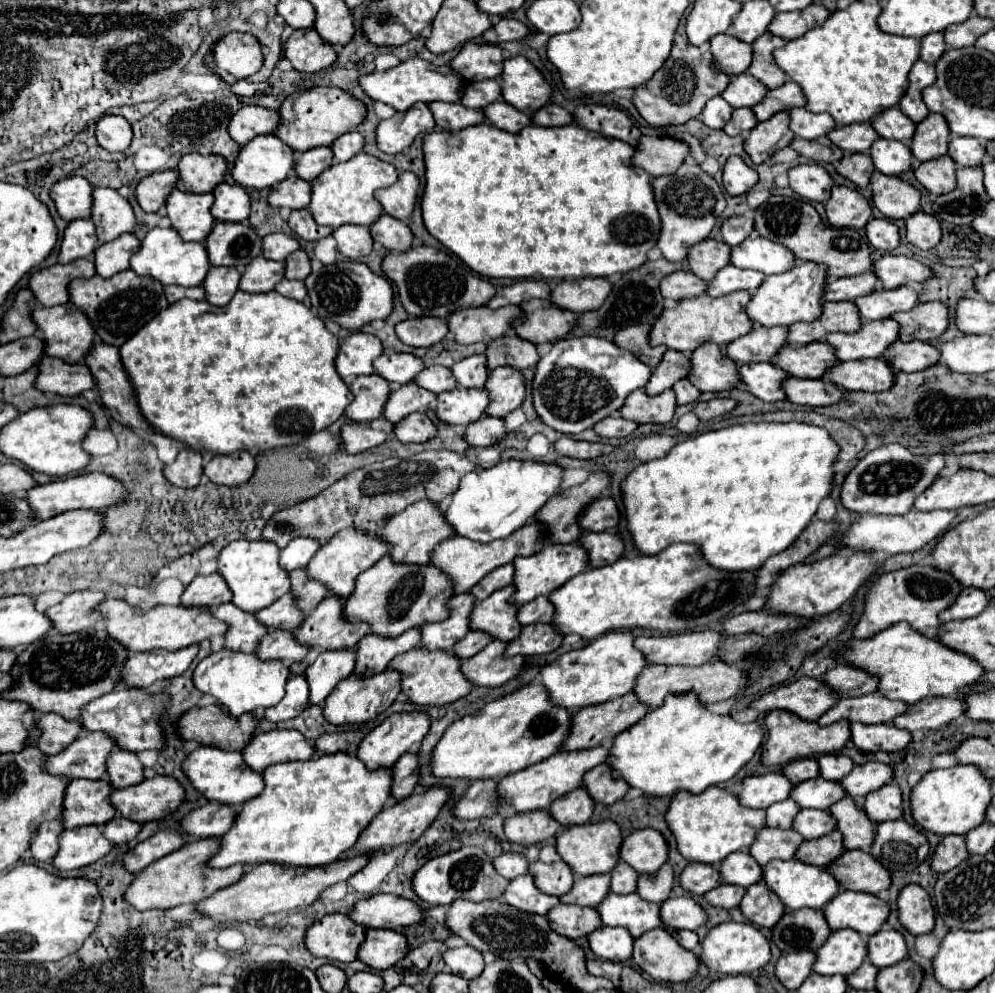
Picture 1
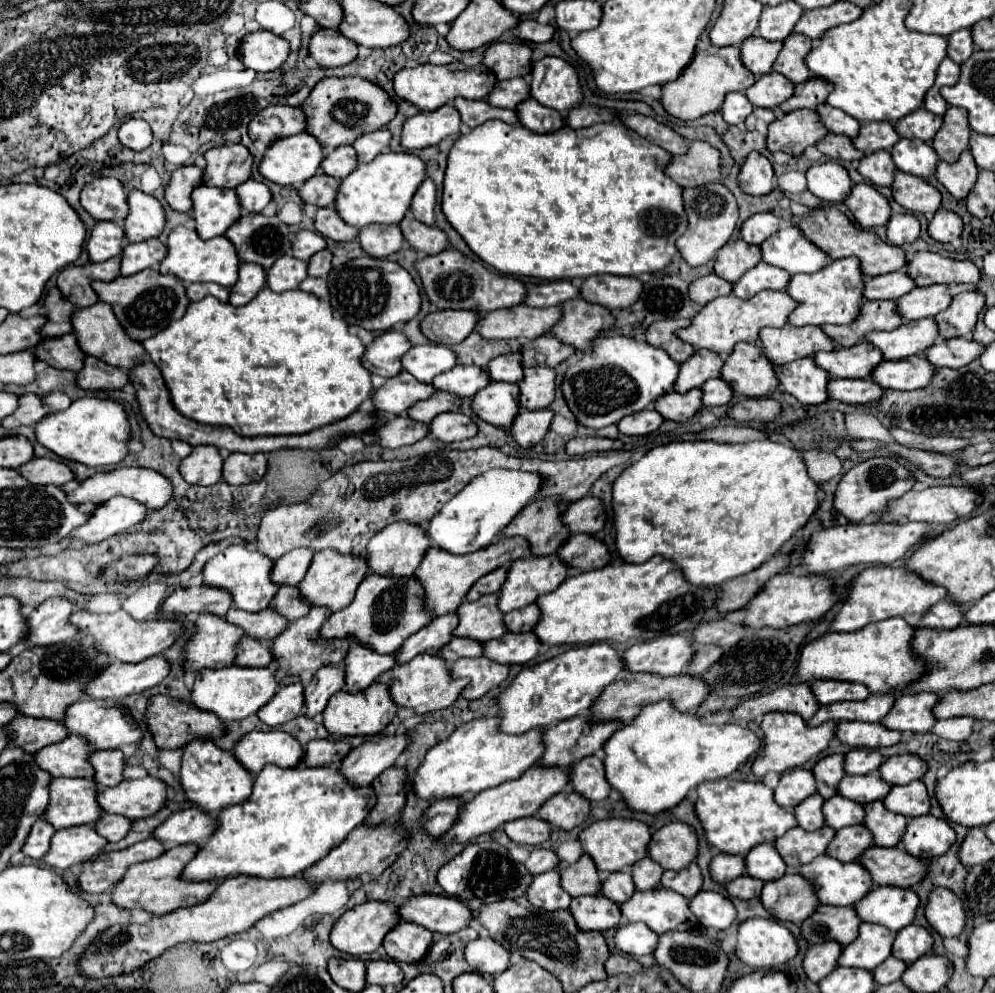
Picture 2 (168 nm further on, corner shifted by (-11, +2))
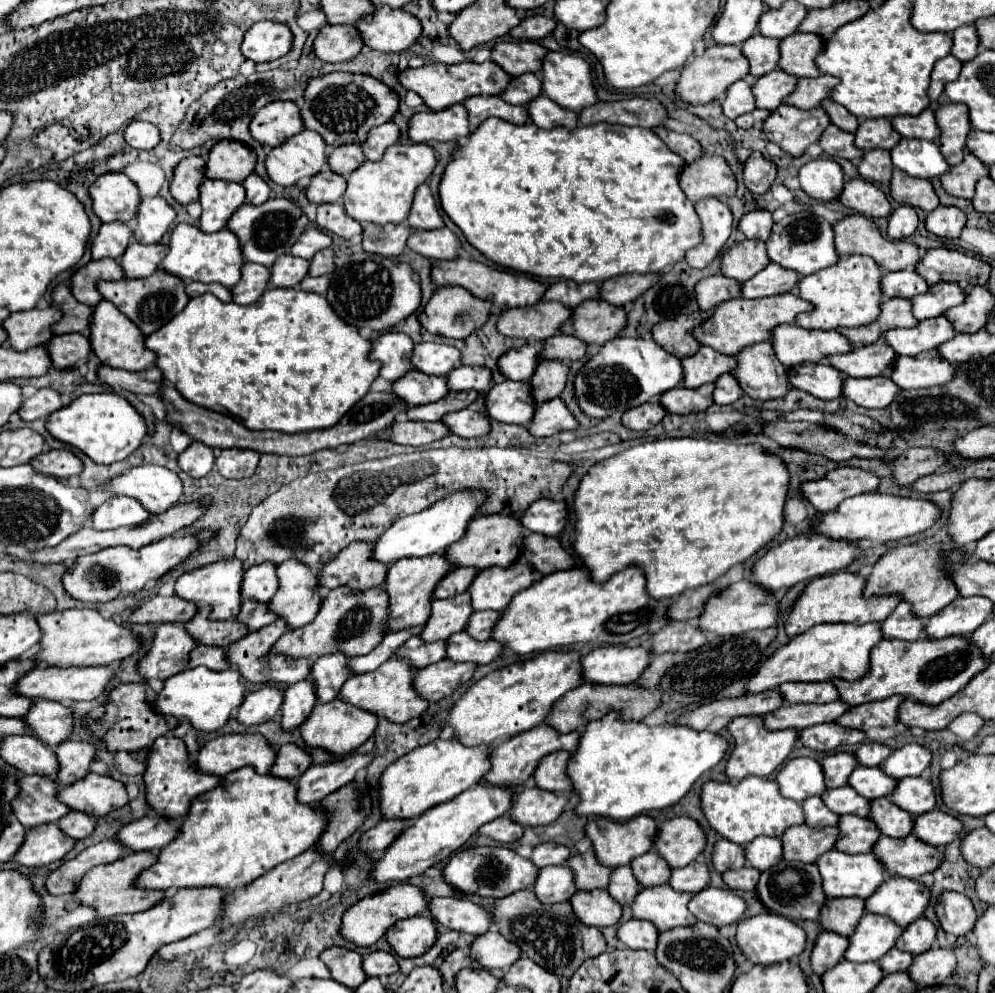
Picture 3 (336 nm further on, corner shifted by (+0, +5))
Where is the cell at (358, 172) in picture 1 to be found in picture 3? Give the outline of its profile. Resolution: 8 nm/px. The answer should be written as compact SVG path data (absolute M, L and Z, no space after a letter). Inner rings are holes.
M410 143L392 145L380 161L366 161L348 177L348 189L344 193L344 209L356 221L370 221L378 225L404 223L410 213L412 197L416 189L432 175L438 159L430 145Z

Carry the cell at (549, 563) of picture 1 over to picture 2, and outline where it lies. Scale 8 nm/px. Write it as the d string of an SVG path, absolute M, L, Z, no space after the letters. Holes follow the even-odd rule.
M549 554L549 556L529 556L529 558L521 558L521 560L513 560L509 572L507 572L507 580L499 592L499 610L501 612L511 612L517 608L523 608L527 604L533 604L537 600L537 596L549 594L555 588L559 588L567 578L569 578L571 570L567 568L567 564L563 564L563 560L559 560L557 554Z

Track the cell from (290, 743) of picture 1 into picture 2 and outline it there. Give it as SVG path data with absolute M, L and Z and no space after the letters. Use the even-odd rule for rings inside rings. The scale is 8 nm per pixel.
M271 730L271 732L249 732L235 746L237 760L253 774L259 774L265 764L277 764L281 768L295 768L303 762L305 750L293 734Z

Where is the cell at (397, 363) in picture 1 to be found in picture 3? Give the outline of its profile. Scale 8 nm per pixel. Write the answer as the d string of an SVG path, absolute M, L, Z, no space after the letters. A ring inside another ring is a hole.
M418 343L414 347L412 363L418 371L426 375L442 375L446 377L452 369L460 367L460 351L452 345L440 345L440 343Z

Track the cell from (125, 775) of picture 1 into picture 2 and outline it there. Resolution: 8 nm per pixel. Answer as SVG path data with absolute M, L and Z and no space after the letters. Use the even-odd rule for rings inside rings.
M95 750L91 754L91 764L95 768L95 782L105 786L117 786L125 780L123 770L127 766L127 758L121 750Z

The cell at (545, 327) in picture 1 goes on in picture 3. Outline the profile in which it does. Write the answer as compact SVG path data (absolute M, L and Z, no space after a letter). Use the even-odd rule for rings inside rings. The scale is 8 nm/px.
M604 299L584 301L574 309L572 319L568 319L560 333L574 335L588 345L604 345L612 341L626 325L626 309L606 303Z

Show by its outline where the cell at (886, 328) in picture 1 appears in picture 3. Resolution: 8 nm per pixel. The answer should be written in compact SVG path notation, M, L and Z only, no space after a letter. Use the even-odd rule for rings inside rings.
M946 317L920 321L912 329L892 329L884 333L886 343L896 349L898 355L918 355L928 349L936 349L942 343L956 337L956 329Z

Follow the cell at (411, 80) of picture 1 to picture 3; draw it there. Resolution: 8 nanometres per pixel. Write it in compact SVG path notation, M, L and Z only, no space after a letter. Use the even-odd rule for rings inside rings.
M464 61L458 65L444 65L444 63L430 63L430 65L422 65L416 69L406 69L400 73L400 83L410 89L416 91L424 103L434 109L448 109L450 105L462 103L468 97L474 95L500 95L504 93L506 85L512 81L510 75L504 73L504 69L500 69L500 65L486 61L486 63L472 63L472 61Z

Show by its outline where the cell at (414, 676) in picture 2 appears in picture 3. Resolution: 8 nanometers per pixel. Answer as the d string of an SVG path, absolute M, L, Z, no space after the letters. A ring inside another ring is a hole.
M390 659L388 663L380 665L380 669L372 671L372 673L362 673L362 675L350 677L342 685L338 697L342 701L358 707L358 709L376 713L376 715L380 715L380 717L384 717L392 723L404 723L412 717L418 717L428 707L428 701L420 699L416 695L416 691L412 689L412 669L410 669L410 665L404 663L404 661L398 661L398 659Z

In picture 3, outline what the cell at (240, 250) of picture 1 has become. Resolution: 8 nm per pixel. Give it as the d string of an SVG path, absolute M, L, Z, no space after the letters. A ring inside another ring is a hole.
M286 197L268 199L264 205L258 205L258 207L244 203L228 221L228 229L234 231L240 239L244 259L252 261L252 263L266 265L266 267L272 267L280 255L290 253L290 247L306 231L308 225L310 225L310 219L302 211L302 207Z

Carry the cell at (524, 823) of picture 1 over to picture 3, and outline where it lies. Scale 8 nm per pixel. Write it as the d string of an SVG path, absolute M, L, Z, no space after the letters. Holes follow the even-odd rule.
M502 815L478 829L478 835L494 839L498 843L516 843L524 833L522 825L516 825L508 815Z

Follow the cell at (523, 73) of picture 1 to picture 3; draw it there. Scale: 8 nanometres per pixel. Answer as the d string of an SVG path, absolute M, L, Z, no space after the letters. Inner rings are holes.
M550 51L544 59L542 83L544 95L572 111L586 109L598 101L590 65L576 55Z

